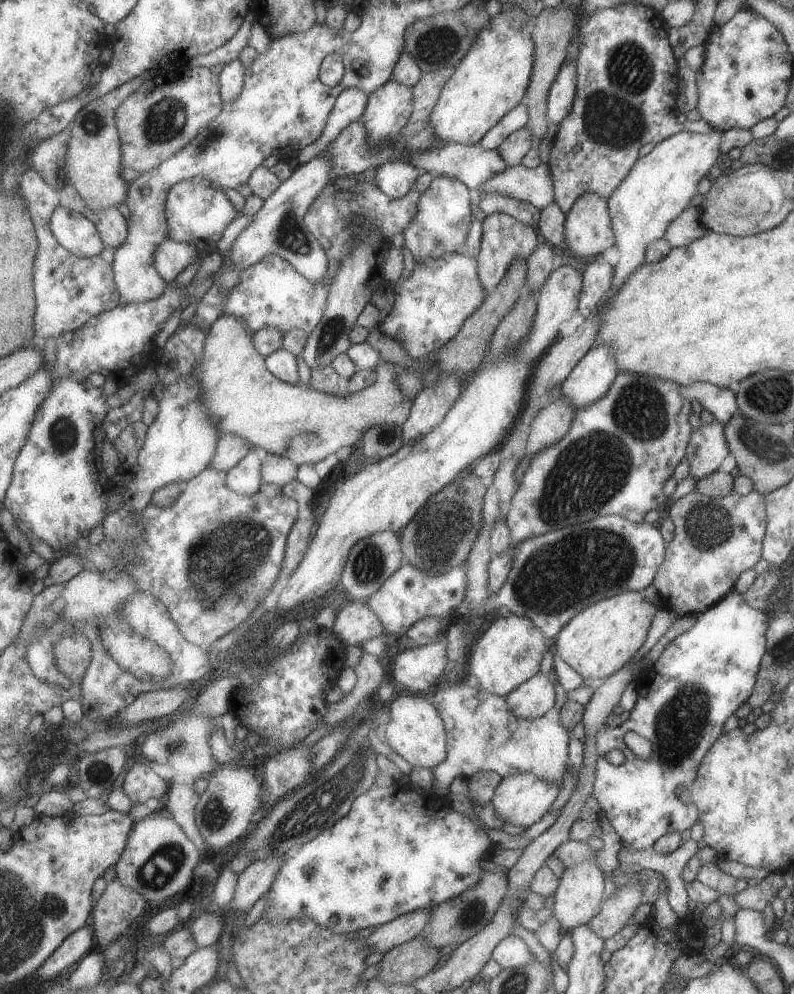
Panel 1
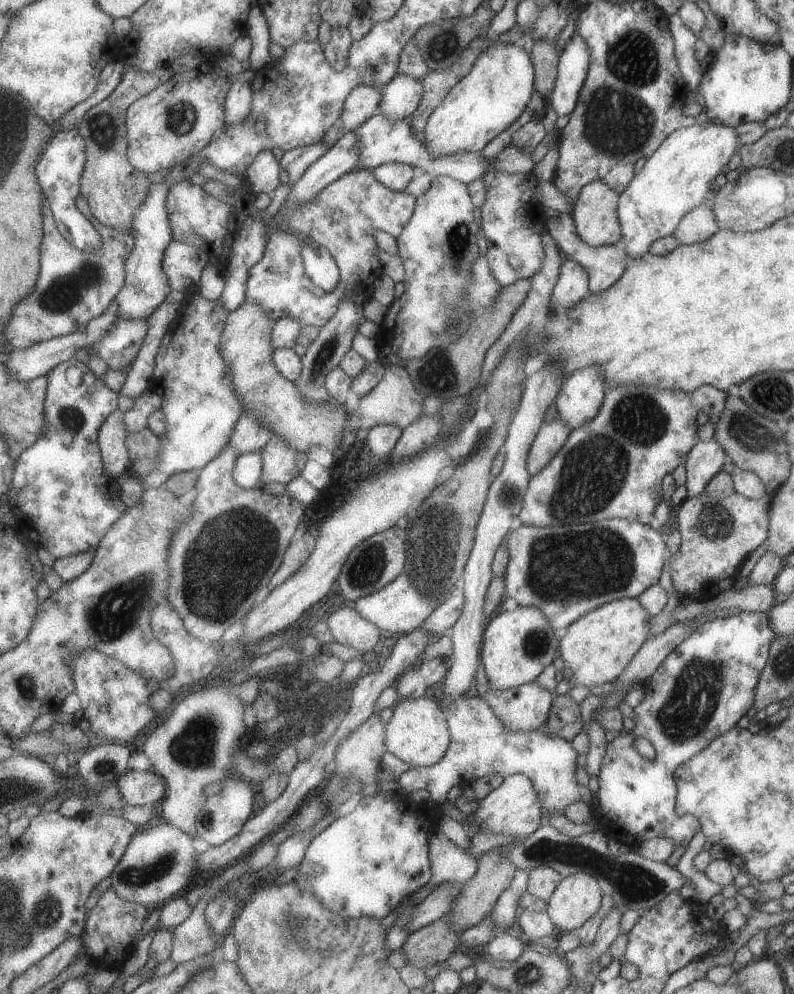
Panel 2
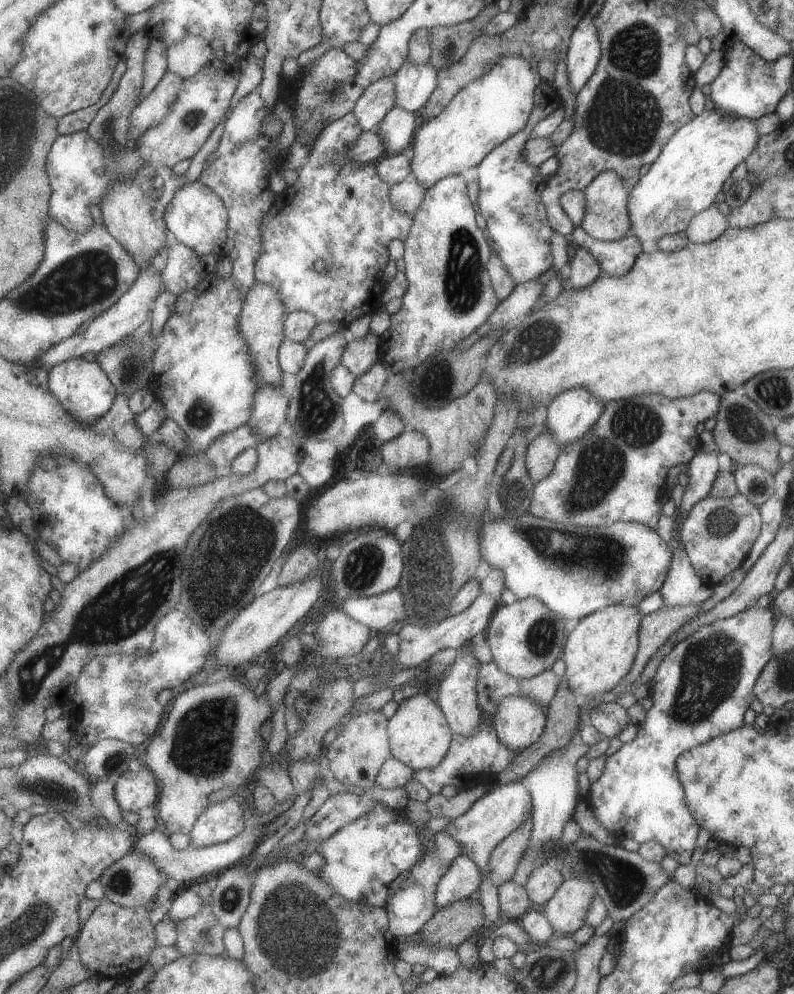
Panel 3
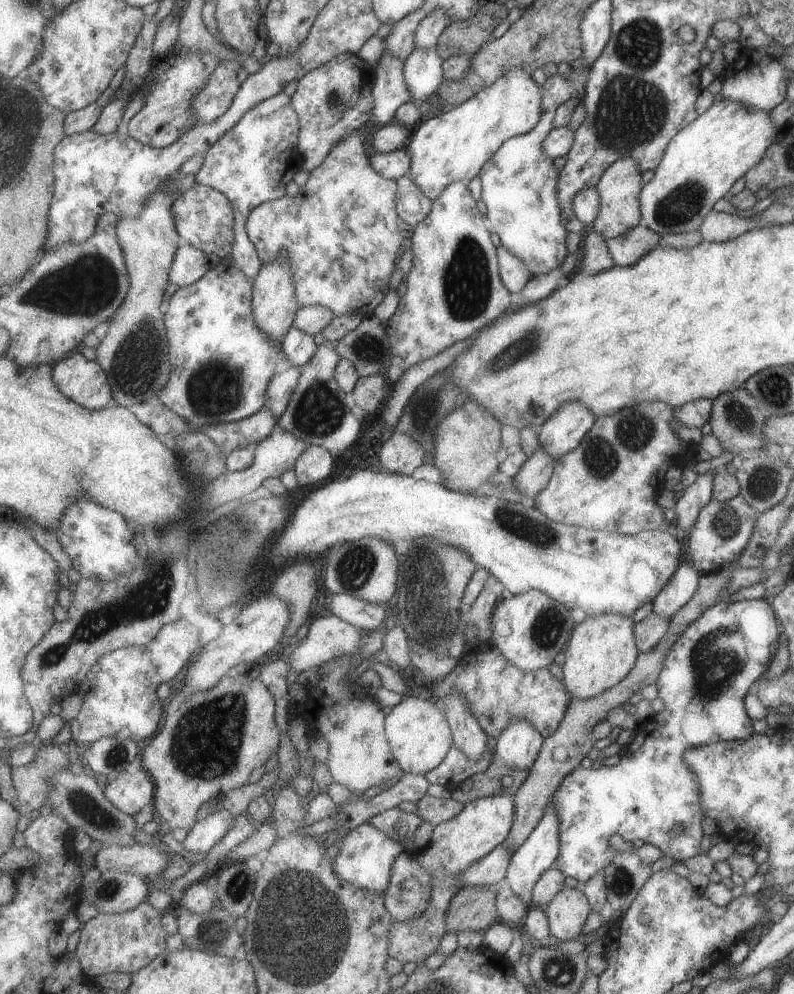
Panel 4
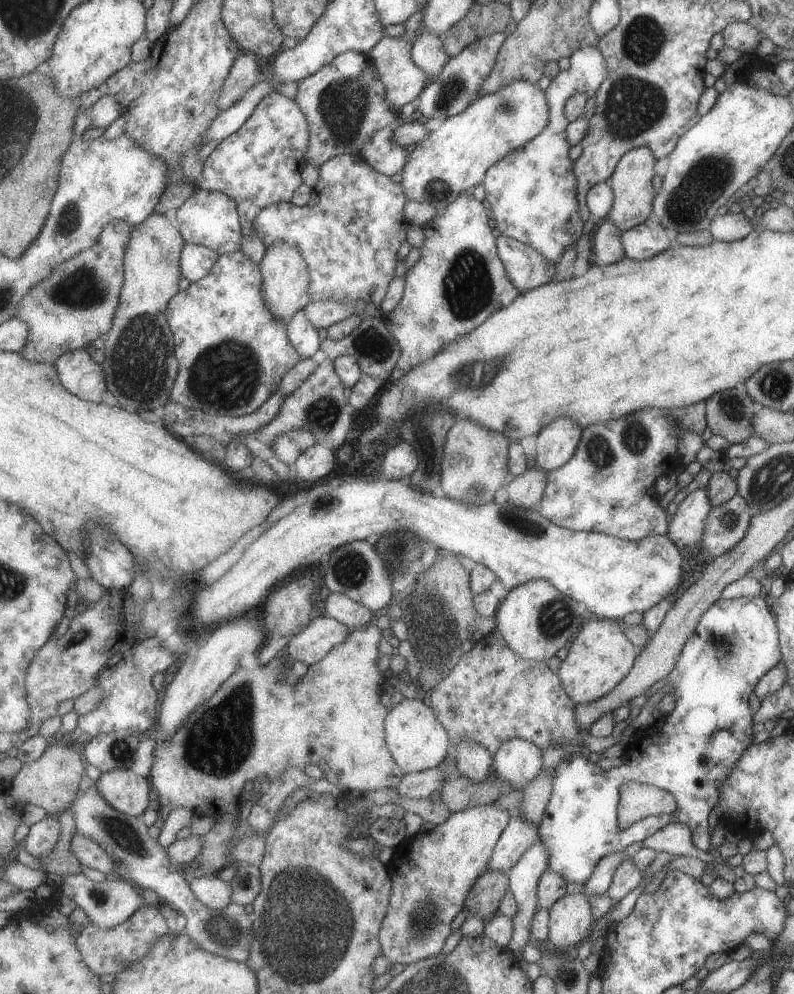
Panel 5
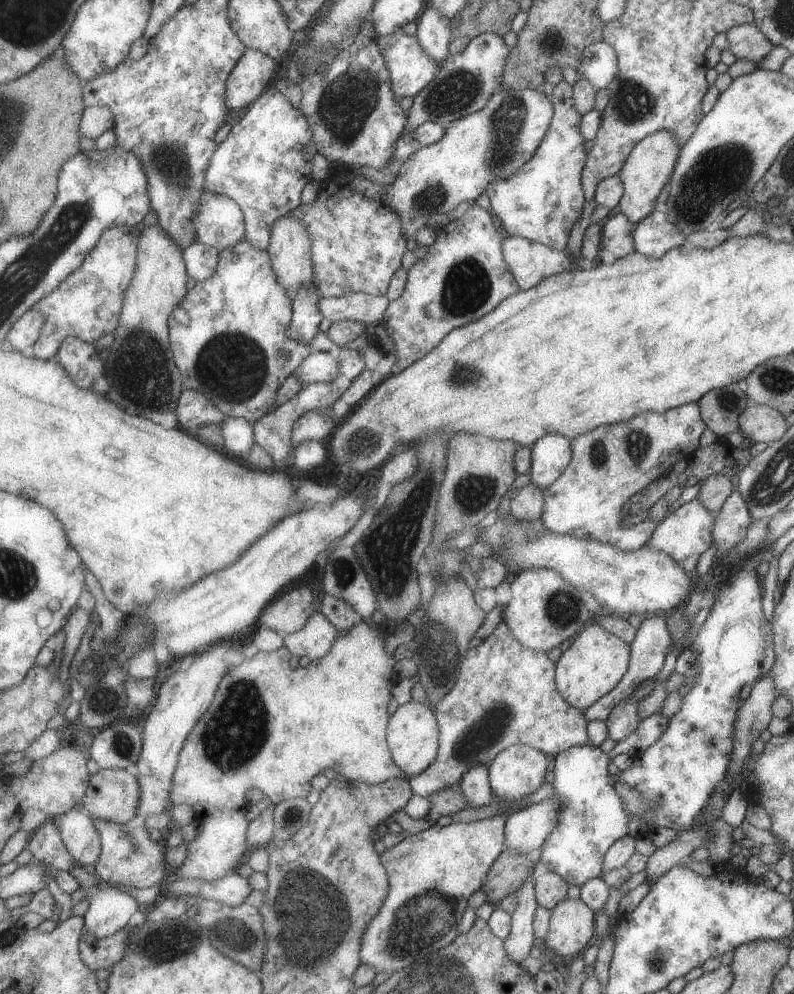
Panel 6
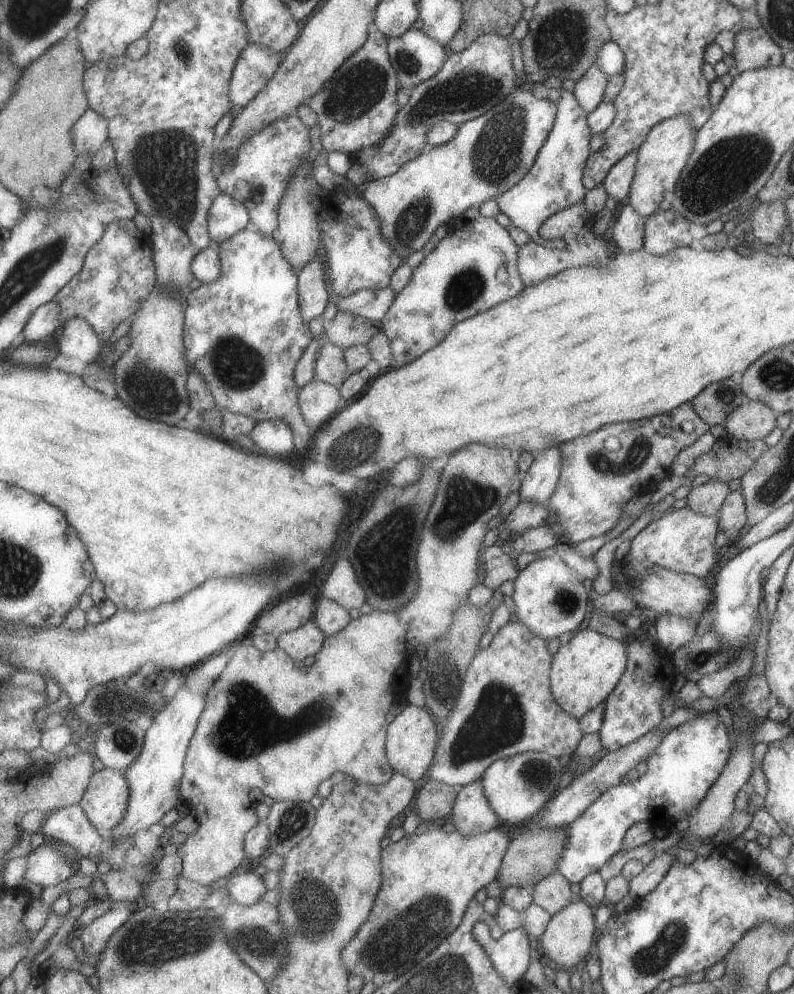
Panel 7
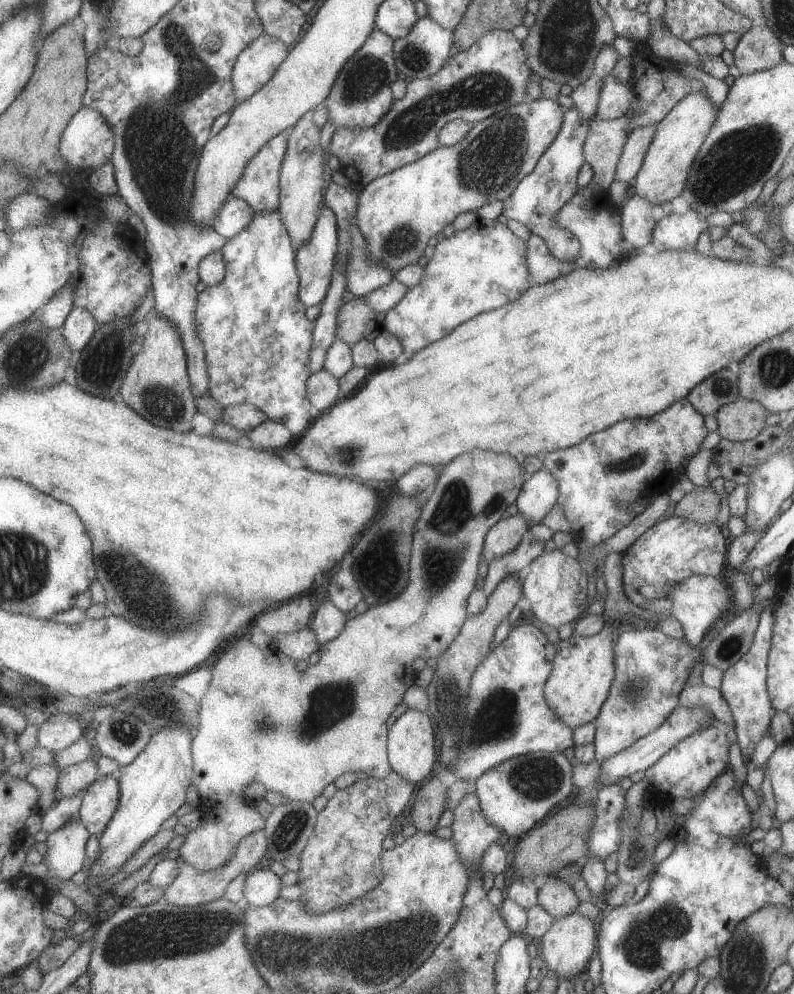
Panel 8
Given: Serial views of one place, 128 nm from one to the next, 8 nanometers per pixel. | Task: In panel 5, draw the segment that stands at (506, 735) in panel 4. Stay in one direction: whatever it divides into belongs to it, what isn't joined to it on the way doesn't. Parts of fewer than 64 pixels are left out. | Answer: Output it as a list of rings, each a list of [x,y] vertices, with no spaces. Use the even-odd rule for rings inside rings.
[[[521,737],[503,744],[494,759],[495,774],[521,790],[537,779],[545,766],[542,748]]]

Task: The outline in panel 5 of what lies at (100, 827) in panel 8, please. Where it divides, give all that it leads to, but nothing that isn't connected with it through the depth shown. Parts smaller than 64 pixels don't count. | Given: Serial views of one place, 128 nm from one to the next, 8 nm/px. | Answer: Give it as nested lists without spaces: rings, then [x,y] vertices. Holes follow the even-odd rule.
[[[133,769],[110,770],[102,773],[94,783],[107,804],[110,804],[115,810],[135,818],[141,817],[142,814],[147,812],[147,808],[151,804],[151,790],[155,791],[150,777],[141,777],[135,774]]]

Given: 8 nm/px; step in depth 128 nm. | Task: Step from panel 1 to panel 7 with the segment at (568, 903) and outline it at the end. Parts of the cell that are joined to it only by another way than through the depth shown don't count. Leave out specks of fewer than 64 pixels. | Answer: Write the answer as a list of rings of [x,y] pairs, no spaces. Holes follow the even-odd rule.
[[[578,898],[569,907],[558,912],[542,934],[541,943],[546,954],[545,960],[553,967],[565,969],[567,972],[578,970],[579,962],[587,956],[593,944],[593,934],[595,934],[593,912],[588,904]]]

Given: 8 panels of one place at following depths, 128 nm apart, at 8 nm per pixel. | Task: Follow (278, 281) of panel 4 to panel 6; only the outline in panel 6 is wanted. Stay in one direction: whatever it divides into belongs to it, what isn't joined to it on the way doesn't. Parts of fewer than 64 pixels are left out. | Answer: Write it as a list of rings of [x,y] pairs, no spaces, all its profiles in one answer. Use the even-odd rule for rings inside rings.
[[[285,215],[274,224],[272,241],[268,251],[280,283],[283,283],[290,290],[291,295],[294,295],[303,285],[313,283],[315,280],[313,246],[314,240],[311,238],[306,224],[299,217]]]

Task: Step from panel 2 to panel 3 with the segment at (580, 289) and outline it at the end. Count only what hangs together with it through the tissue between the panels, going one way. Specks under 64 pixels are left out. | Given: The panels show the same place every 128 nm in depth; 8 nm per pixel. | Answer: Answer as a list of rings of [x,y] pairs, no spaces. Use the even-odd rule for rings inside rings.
[[[583,247],[573,251],[571,268],[565,280],[567,287],[576,289],[586,287],[603,274],[598,260]]]

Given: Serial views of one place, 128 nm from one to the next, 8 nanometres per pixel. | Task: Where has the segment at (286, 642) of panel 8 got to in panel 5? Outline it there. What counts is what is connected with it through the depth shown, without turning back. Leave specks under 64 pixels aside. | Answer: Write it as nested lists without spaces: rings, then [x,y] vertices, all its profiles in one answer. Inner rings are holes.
[[[318,616],[288,644],[288,660],[299,660],[307,666],[321,662],[338,644],[353,632],[335,617]]]

